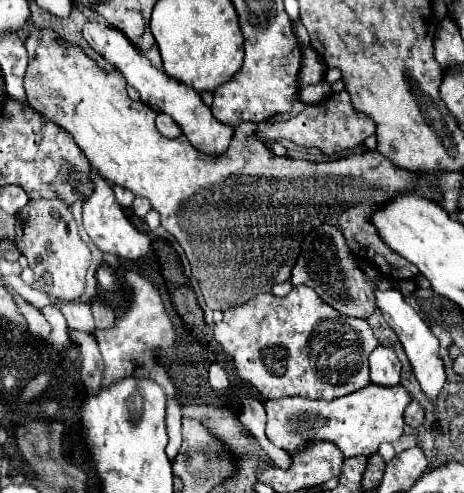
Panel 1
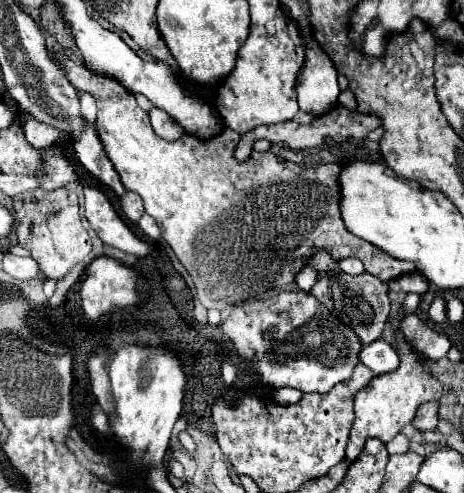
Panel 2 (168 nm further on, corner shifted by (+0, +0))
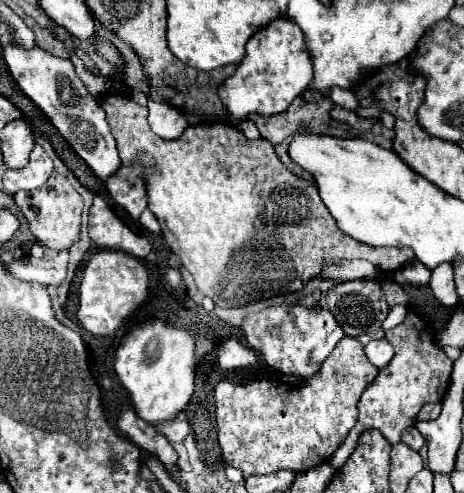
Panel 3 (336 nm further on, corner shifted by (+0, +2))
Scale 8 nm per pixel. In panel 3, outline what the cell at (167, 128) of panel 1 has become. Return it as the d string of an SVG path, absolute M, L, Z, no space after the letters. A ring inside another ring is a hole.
M149 100L149 124L151 124L151 130L165 138L165 140L173 140L173 138L179 138L183 134L183 130L189 126L187 122L187 116L175 108L175 106L169 106L165 102L153 102Z

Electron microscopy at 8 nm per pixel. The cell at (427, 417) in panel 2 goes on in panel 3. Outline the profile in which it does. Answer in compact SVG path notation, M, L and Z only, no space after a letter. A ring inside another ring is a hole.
M425 404L421 408L421 412L417 414L417 418L419 420L435 420L439 416L439 412L441 412L441 404Z

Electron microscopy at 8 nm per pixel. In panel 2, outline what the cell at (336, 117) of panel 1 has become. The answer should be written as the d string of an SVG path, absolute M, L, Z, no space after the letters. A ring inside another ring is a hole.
M337 104L333 110L321 114L321 116L315 116L309 124L299 124L295 120L289 120L289 122L281 122L281 124L265 124L261 128L253 128L253 132L247 132L245 136L241 136L239 144L237 144L237 160L245 162L249 160L249 156L253 154L253 144L255 140L259 138L265 138L273 144L285 144L289 146L291 150L305 150L305 148L315 148L315 146L321 146L325 142L325 138L331 138L335 142L345 142L349 138L355 138L355 140L363 140L371 130L375 130L379 126L379 118L373 116L373 114L359 114L359 112L353 112L341 104Z

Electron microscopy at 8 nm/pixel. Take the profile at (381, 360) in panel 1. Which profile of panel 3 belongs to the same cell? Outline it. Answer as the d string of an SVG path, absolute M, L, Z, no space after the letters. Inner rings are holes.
M381 338L381 340L371 340L367 346L365 346L365 354L369 358L371 364L375 364L377 368L383 368L391 362L393 358L393 346Z

